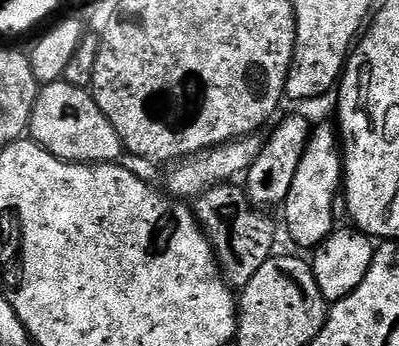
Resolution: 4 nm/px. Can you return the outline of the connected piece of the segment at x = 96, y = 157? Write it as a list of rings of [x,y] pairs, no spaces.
[[[64,79],[40,87],[39,97],[33,106],[29,136],[49,150],[49,154],[69,164],[114,164],[125,152],[117,130],[113,130],[113,122],[105,118],[90,91],[75,88]]]

